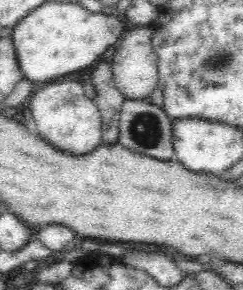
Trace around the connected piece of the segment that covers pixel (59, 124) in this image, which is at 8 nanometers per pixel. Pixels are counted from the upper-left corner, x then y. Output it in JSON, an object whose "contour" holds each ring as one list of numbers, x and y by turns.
{"contour":[[79,80,47,81,31,92,29,111,37,125,36,133,58,150,70,154,89,154,102,143,102,119,93,99,85,96,85,87]]}

